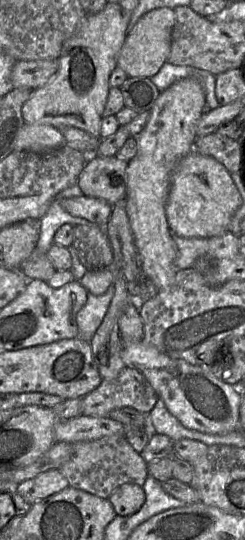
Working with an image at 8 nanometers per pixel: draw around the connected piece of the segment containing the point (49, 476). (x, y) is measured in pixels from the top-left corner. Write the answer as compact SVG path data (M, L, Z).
M50 469L19 483L17 492L32 504L67 487L70 486L62 472L59 469Z

